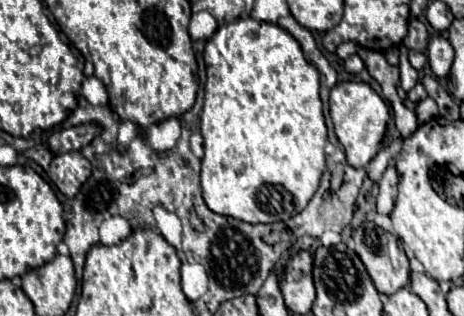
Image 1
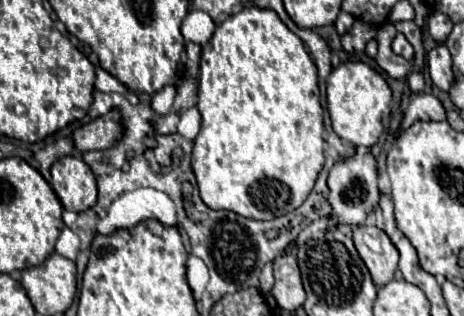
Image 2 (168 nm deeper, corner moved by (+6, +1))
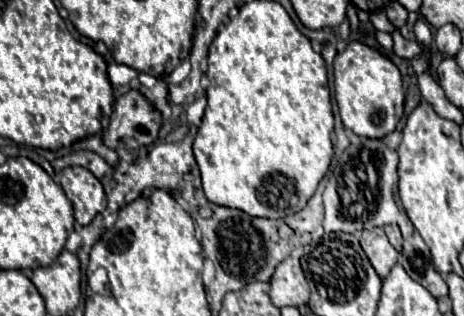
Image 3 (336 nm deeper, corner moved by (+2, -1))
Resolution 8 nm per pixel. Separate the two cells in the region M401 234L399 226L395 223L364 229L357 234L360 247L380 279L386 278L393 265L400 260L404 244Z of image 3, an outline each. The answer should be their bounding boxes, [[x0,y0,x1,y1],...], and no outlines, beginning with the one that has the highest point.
[[383,223,403,253],[357,226,400,279]]

